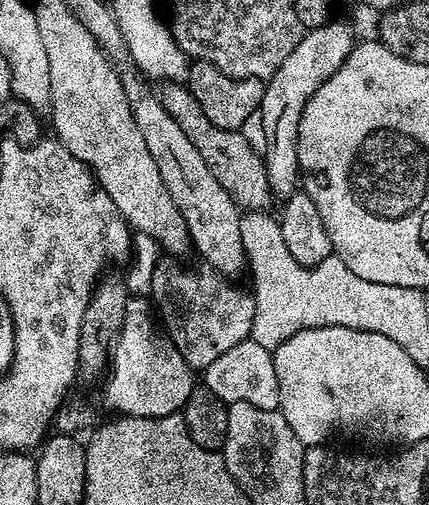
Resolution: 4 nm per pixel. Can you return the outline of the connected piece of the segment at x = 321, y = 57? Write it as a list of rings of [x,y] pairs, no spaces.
[[[334,20],[314,30],[305,30],[299,44],[291,48],[287,60],[275,68],[275,72],[265,82],[265,91],[261,101],[263,131],[267,138],[267,146],[263,155],[267,168],[267,184],[274,199],[284,200],[298,193],[302,181],[299,164],[299,120],[303,116],[303,108],[307,108],[307,100],[339,72],[343,60],[352,52],[355,45],[353,30],[348,21]]]

